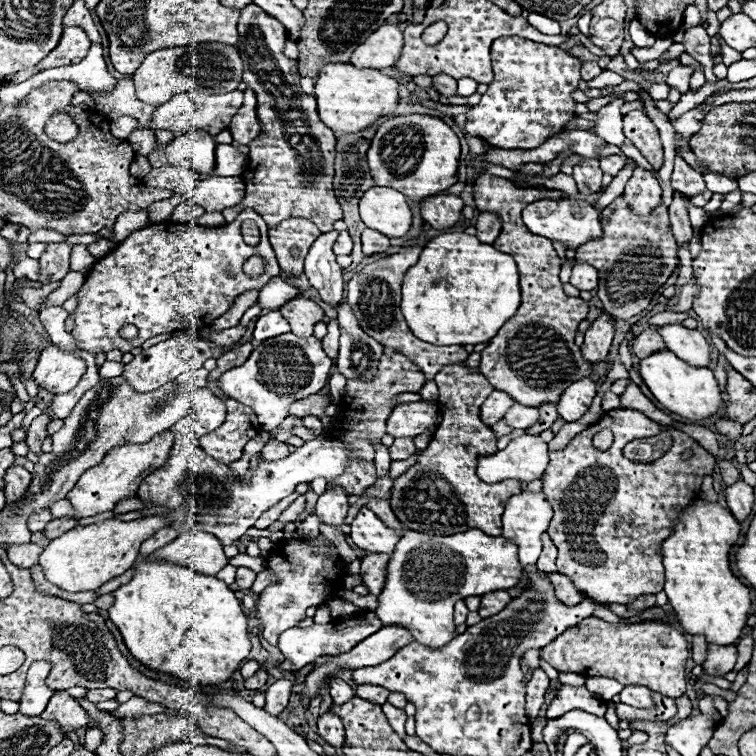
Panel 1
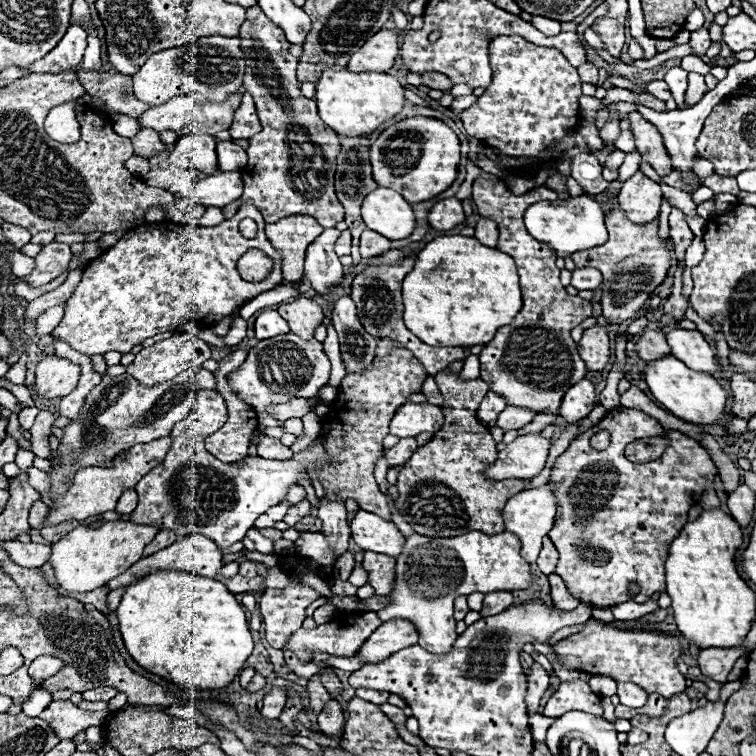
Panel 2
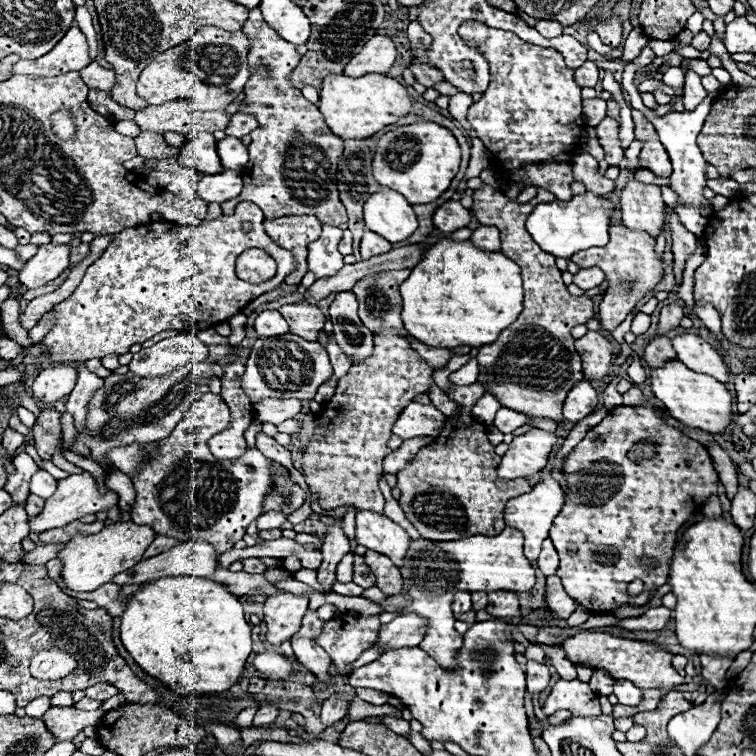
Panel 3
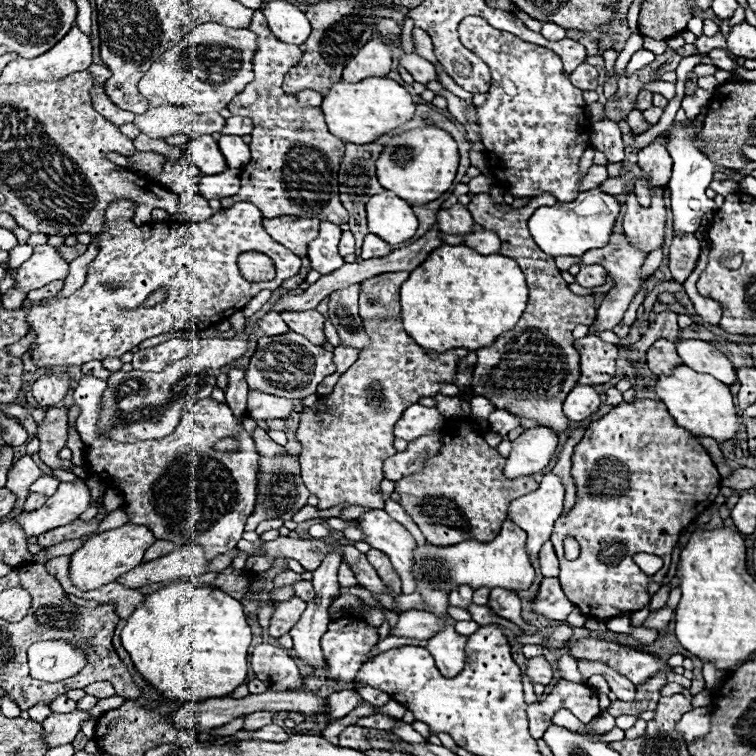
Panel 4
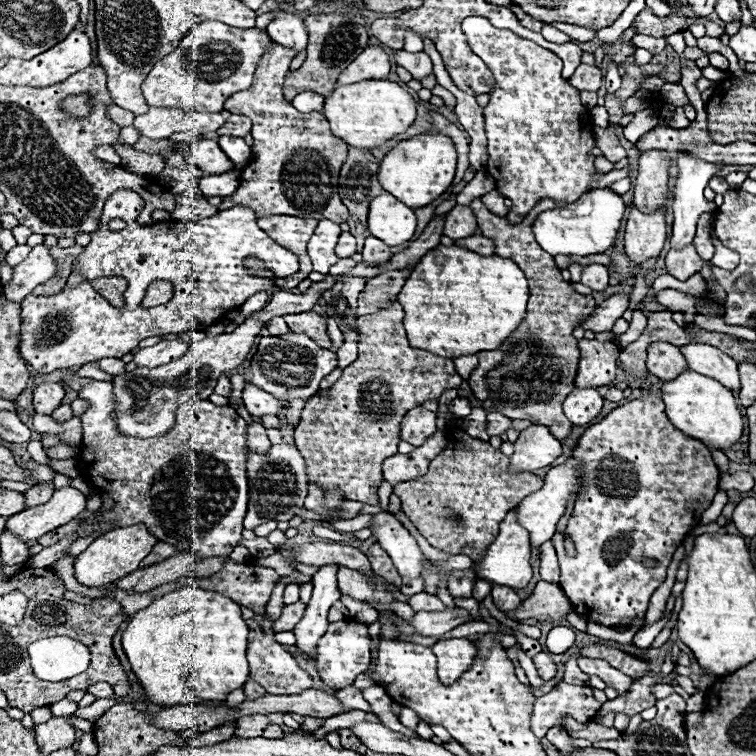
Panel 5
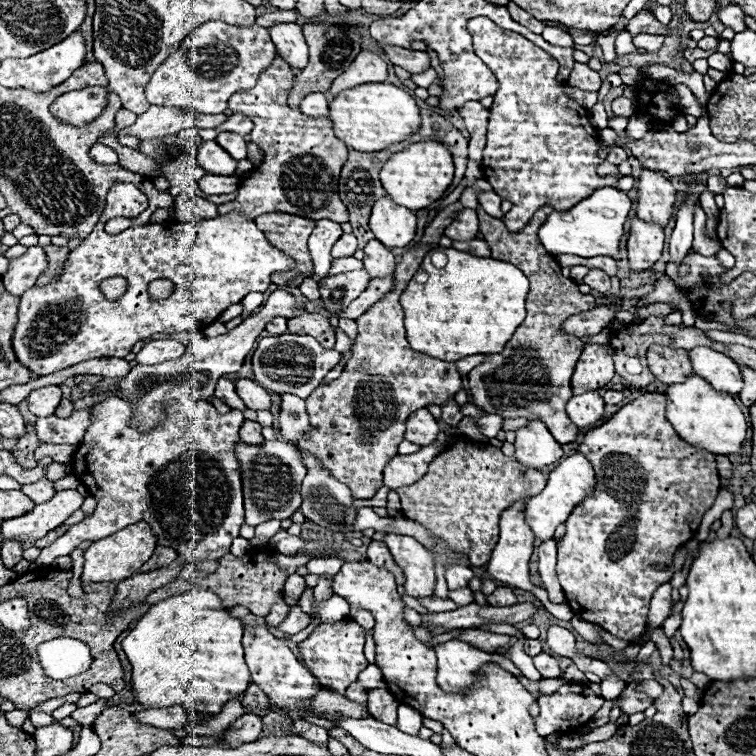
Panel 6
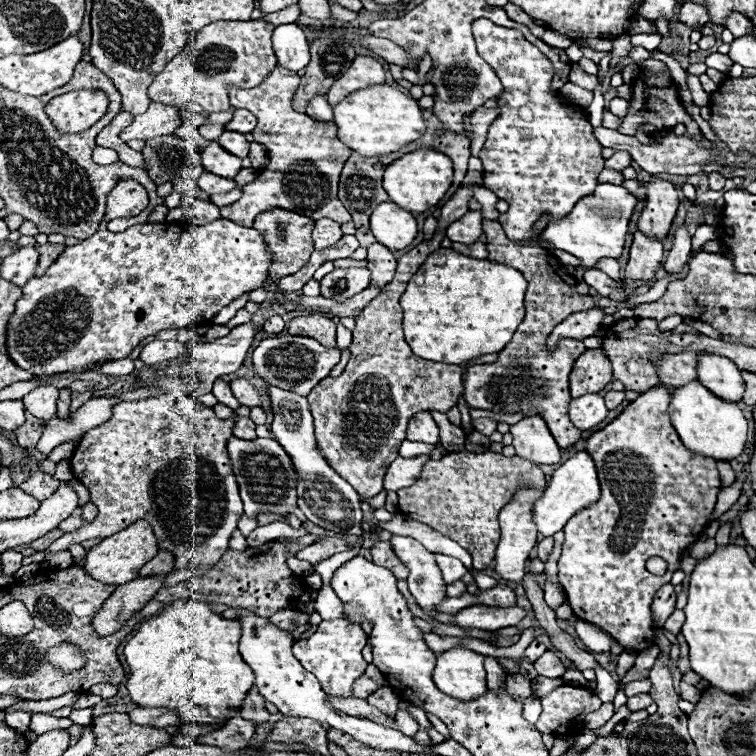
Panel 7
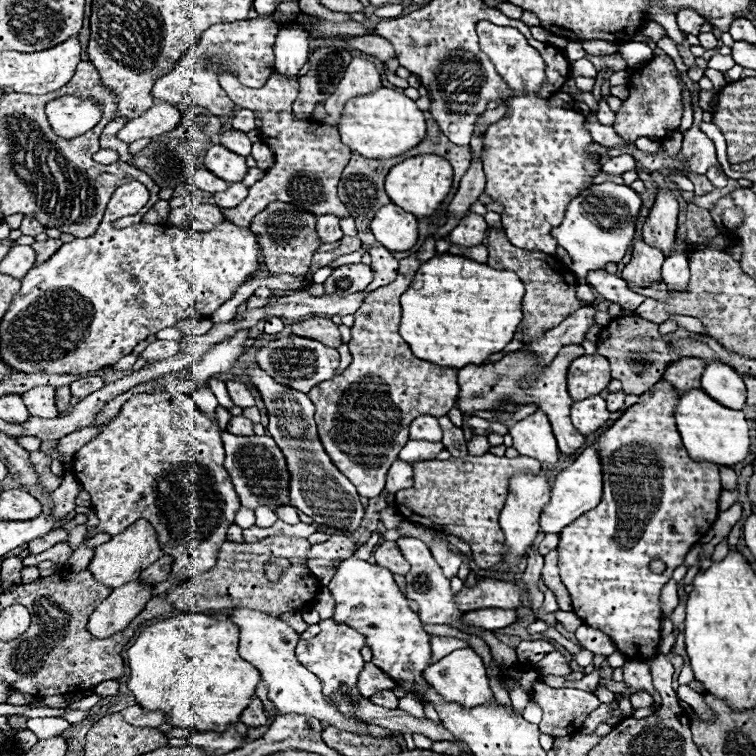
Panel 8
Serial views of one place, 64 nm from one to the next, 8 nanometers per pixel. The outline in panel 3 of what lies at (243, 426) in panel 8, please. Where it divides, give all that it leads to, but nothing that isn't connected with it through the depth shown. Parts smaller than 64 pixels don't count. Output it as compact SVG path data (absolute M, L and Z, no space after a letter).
M262 432L256 436L256 448L258 448L266 458L270 458L270 460L274 460L274 462L280 462L280 464L284 464L284 466L292 466L292 454L290 454L290 450L286 450L286 448L280 446L274 438L270 438L270 436L262 434Z

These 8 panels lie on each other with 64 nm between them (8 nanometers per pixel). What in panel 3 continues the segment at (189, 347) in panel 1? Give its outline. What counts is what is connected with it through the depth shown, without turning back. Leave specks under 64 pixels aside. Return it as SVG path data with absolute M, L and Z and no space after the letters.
M176 334L174 338L160 340L150 348L142 348L128 364L130 372L142 378L168 376L188 362L204 362L208 346L196 334Z

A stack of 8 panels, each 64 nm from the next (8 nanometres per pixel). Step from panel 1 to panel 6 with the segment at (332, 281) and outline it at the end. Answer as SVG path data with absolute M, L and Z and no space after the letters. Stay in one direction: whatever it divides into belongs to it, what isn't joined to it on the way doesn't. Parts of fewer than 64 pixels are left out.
M318 220L314 232L310 234L308 240L308 250L314 262L314 274L326 276L332 264L332 256L330 250L336 244L336 240L342 236L340 224L332 222L332 220Z

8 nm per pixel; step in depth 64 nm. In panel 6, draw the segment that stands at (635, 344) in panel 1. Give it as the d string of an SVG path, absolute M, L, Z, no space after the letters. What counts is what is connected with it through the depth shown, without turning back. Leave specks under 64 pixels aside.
M660 344L648 348L648 368L664 384L682 382L692 374L692 364L686 350L676 350Z

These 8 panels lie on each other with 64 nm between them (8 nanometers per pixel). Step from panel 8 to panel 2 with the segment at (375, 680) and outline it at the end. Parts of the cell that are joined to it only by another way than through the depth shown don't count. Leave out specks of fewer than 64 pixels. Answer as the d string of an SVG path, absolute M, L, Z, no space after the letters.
M330 700L324 710L318 716L318 726L320 732L326 736L342 736L342 726L344 726L344 714L342 714L342 704L336 700Z

